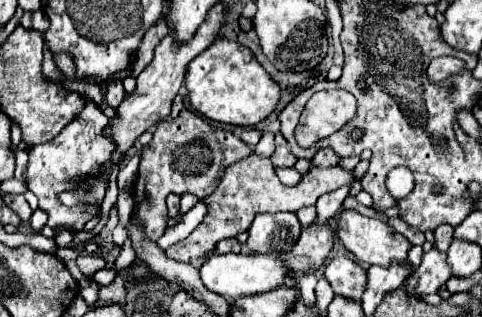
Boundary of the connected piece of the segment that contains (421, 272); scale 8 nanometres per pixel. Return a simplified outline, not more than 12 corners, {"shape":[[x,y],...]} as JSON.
{"shape":[[424,253],[404,289],[436,293],[454,273],[446,253]]}

